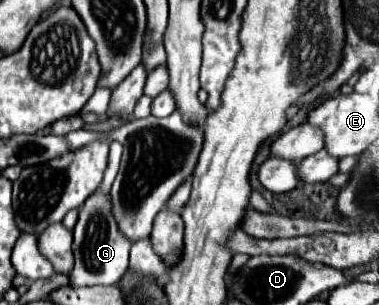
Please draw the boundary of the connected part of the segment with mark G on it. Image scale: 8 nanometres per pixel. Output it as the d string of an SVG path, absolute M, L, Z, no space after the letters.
M95 191L79 209L79 221L73 229L73 253L75 267L71 271L71 285L115 285L129 267L131 243L121 235L117 219L113 219L113 207L109 207L109 193Z

